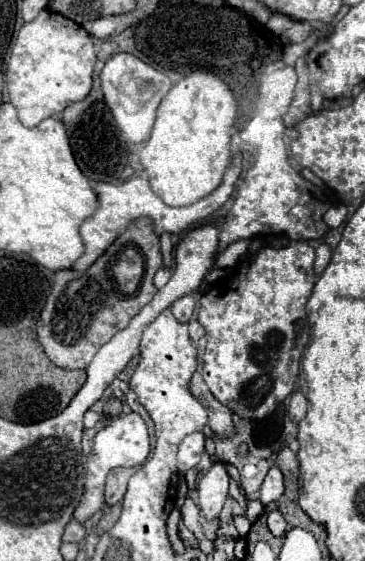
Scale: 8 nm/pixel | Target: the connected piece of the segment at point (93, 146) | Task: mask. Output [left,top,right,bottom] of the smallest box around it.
[64,52,128,182]

